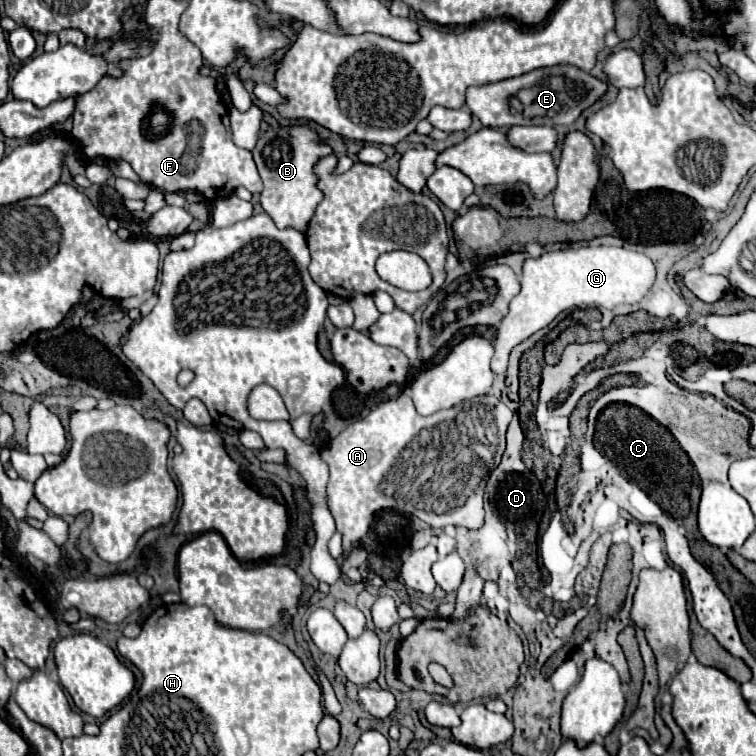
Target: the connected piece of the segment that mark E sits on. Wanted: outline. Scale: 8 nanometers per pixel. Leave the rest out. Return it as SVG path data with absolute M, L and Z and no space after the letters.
M559 64L551 68L539 68L515 78L507 78L493 84L483 84L477 88L469 88L467 92L467 108L483 122L483 126L501 128L501 126L557 126L557 124L573 124L583 110L603 98L607 92L607 84L589 72L583 72L571 64Z

